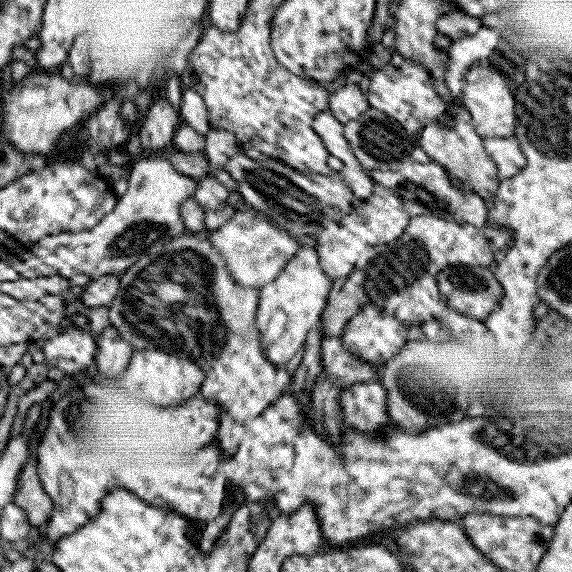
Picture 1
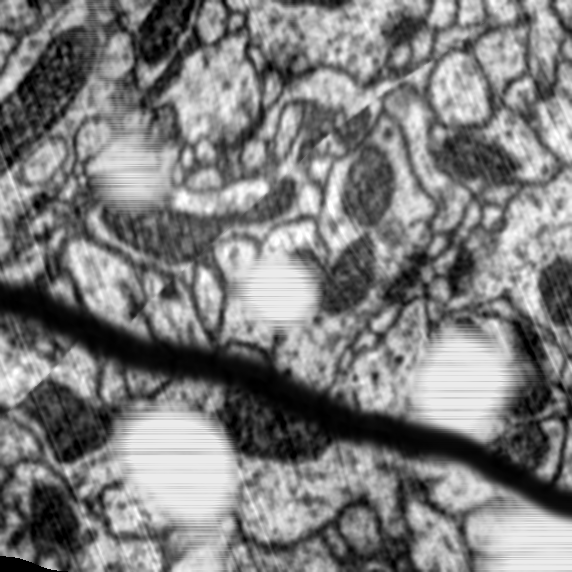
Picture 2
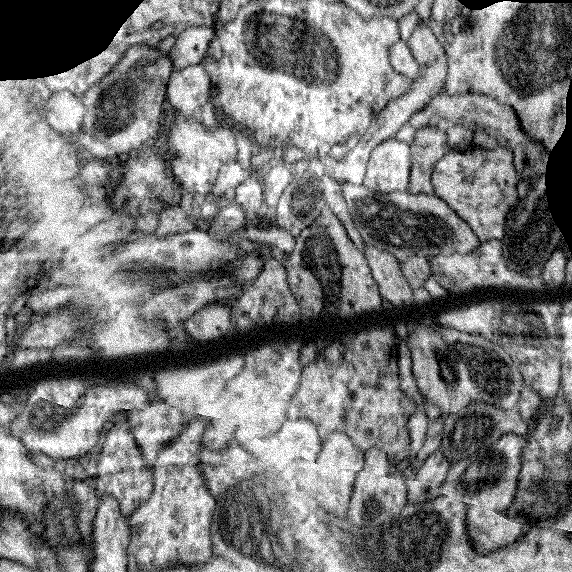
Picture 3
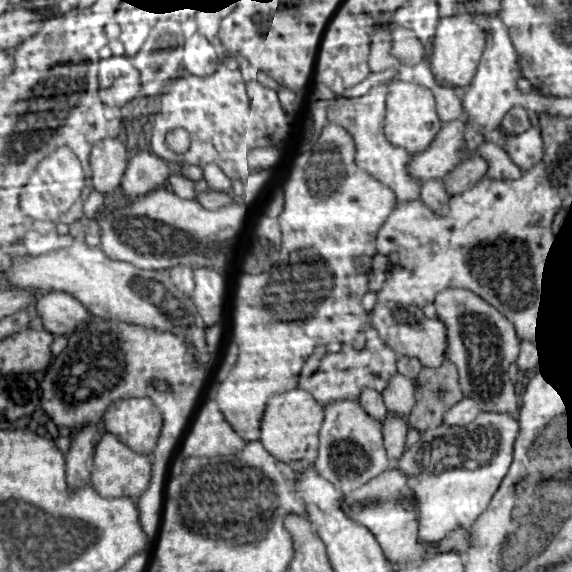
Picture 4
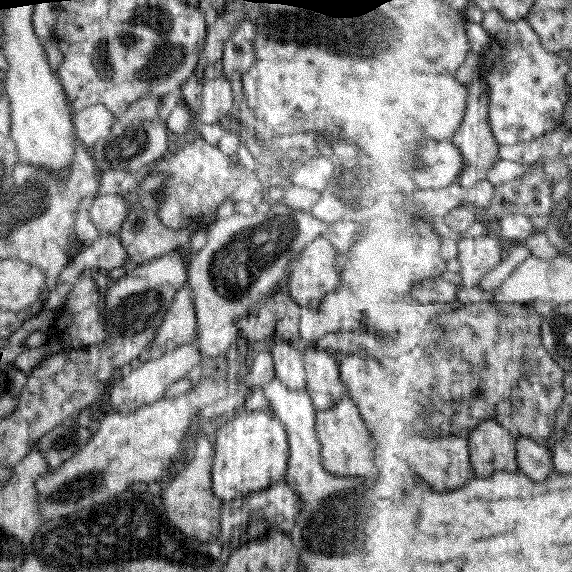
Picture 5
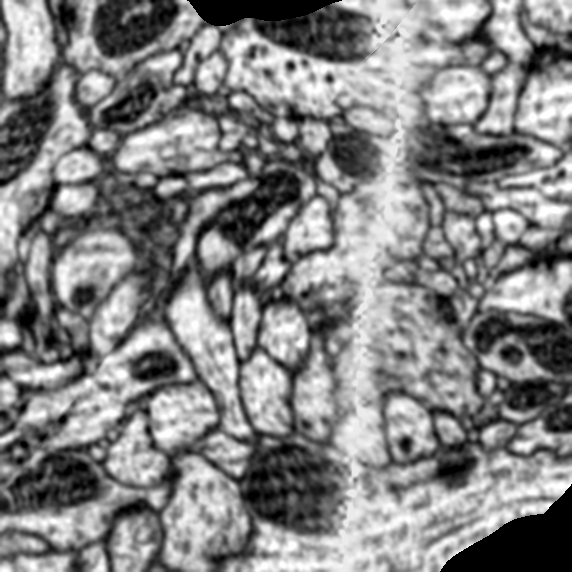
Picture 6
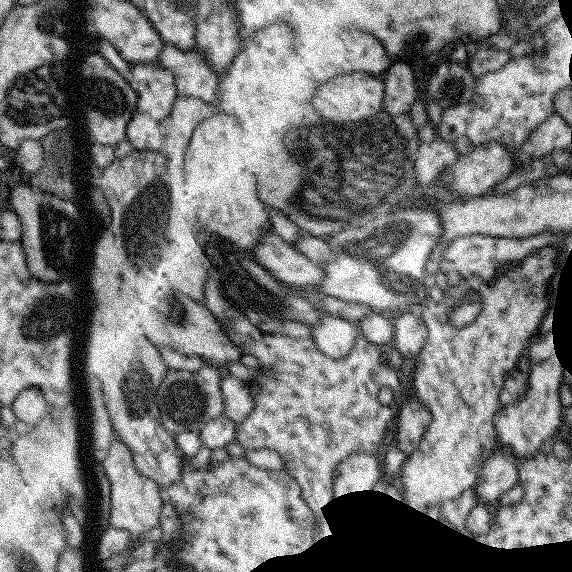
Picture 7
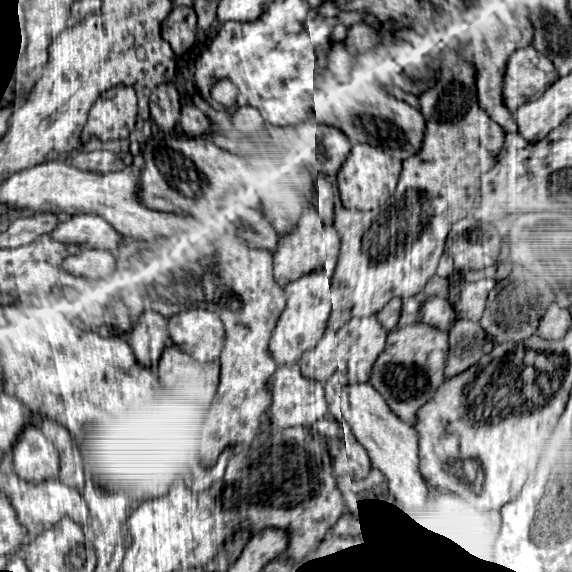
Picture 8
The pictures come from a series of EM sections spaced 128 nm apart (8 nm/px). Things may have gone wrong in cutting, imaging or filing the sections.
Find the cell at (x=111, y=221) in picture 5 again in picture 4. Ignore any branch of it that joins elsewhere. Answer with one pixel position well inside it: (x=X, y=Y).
(x=109, y=159)

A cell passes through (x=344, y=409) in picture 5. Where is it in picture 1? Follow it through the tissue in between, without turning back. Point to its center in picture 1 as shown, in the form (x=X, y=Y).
(x=293, y=304)

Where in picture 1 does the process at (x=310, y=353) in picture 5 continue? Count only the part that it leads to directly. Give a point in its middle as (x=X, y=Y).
(x=213, y=194)

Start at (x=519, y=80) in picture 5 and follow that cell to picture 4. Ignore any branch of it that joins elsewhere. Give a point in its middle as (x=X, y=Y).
(x=526, y=150)

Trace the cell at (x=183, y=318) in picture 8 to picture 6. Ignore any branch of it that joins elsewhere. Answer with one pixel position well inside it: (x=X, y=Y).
(x=181, y=413)

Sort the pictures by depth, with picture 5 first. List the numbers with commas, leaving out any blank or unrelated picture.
5, 6, 3, 2, 4, 8, 7, 1

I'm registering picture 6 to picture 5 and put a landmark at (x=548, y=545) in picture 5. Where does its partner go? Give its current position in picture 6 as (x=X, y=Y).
(x=467, y=528)

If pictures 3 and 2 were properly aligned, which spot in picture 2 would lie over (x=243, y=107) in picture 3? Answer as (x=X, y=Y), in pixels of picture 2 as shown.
(x=261, y=42)

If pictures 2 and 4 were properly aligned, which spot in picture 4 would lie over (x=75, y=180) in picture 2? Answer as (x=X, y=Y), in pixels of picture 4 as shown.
(x=95, y=210)

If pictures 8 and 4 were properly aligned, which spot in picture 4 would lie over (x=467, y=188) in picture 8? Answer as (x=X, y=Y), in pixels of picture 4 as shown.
(x=364, y=256)

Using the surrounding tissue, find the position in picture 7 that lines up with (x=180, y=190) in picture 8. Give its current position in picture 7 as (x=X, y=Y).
(x=371, y=254)

